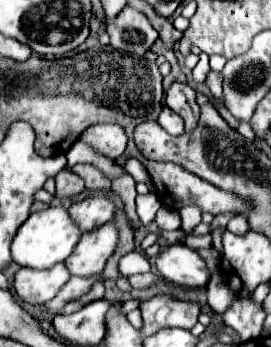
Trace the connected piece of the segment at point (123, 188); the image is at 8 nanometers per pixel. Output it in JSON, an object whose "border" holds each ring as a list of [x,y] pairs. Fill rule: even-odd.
{"border":[[[125,175],[123,179],[115,179],[113,187],[111,187],[123,201],[123,211],[127,215],[127,221],[133,225],[133,229],[139,227],[139,217],[135,213],[135,197],[137,197],[137,191],[135,191],[135,181],[131,175]]]}

